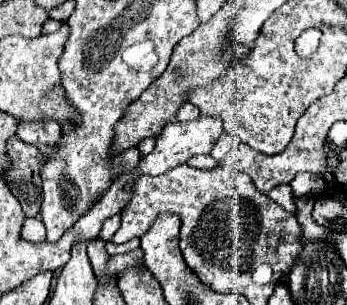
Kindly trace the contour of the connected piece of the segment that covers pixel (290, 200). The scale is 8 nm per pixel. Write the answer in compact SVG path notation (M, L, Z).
M289 184L279 185L273 188L267 195L287 211L291 213L296 211L294 203L296 197Z

